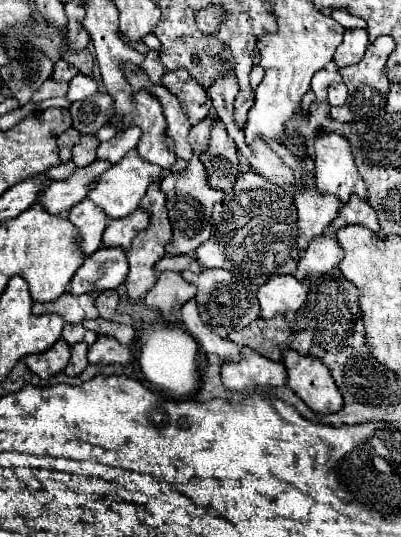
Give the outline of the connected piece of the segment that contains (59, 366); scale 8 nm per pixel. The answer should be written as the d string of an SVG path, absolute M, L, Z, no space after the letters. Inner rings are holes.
M58 340L48 352L26 356L28 368L40 378L50 378L66 368L70 360L70 346L64 340Z

